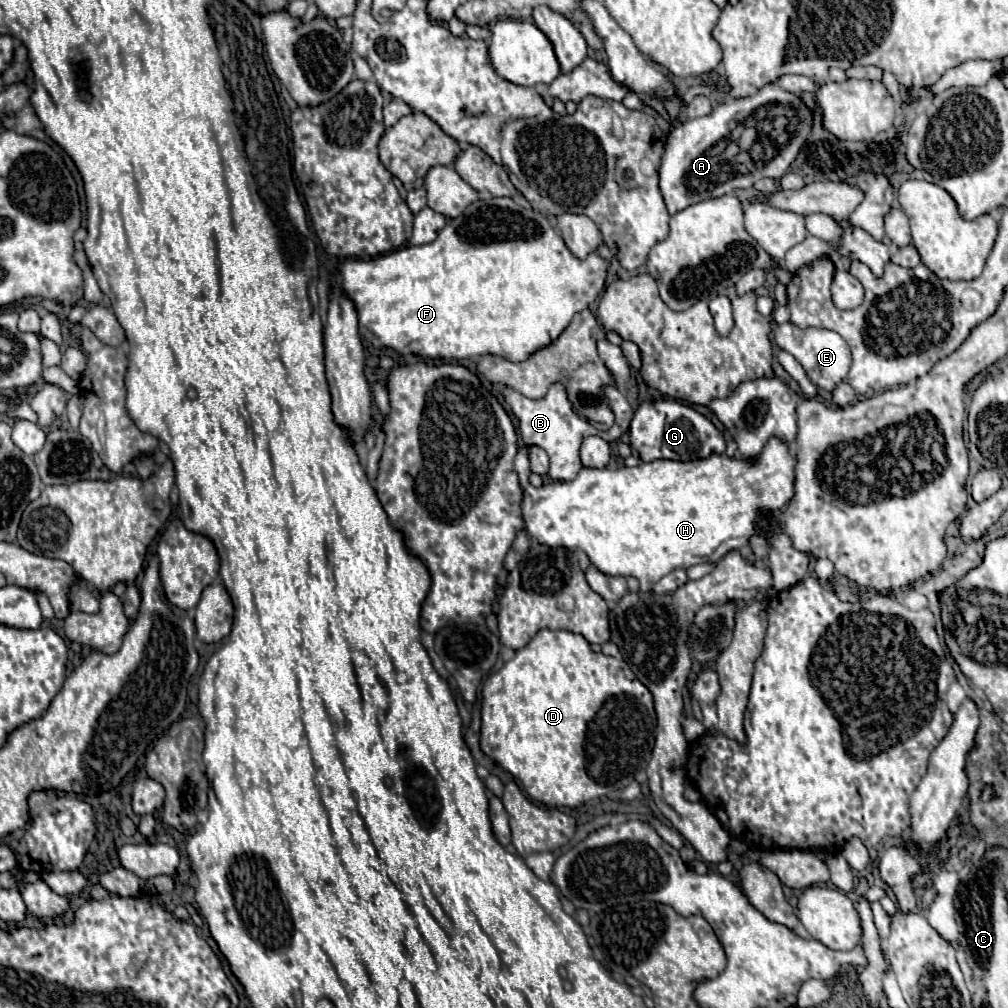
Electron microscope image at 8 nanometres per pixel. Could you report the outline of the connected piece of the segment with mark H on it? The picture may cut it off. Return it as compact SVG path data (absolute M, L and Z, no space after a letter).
M776 437L766 443L762 455L754 461L710 455L710 459L698 459L690 463L658 459L620 469L582 467L574 481L556 481L542 487L532 487L528 481L531 474L530 463L524 449L518 451L514 467L524 491L522 515L524 529L530 539L536 539L538 543L548 547L564 547L570 551L580 549L590 557L592 565L598 571L612 577L636 577L640 581L642 593L648 593L648 585L658 583L674 569L686 569L702 563L704 559L714 563L718 555L726 555L726 551L732 549L742 549L754 533L752 519L756 519L758 511L782 509L794 495L794 455L790 451L790 445Z

